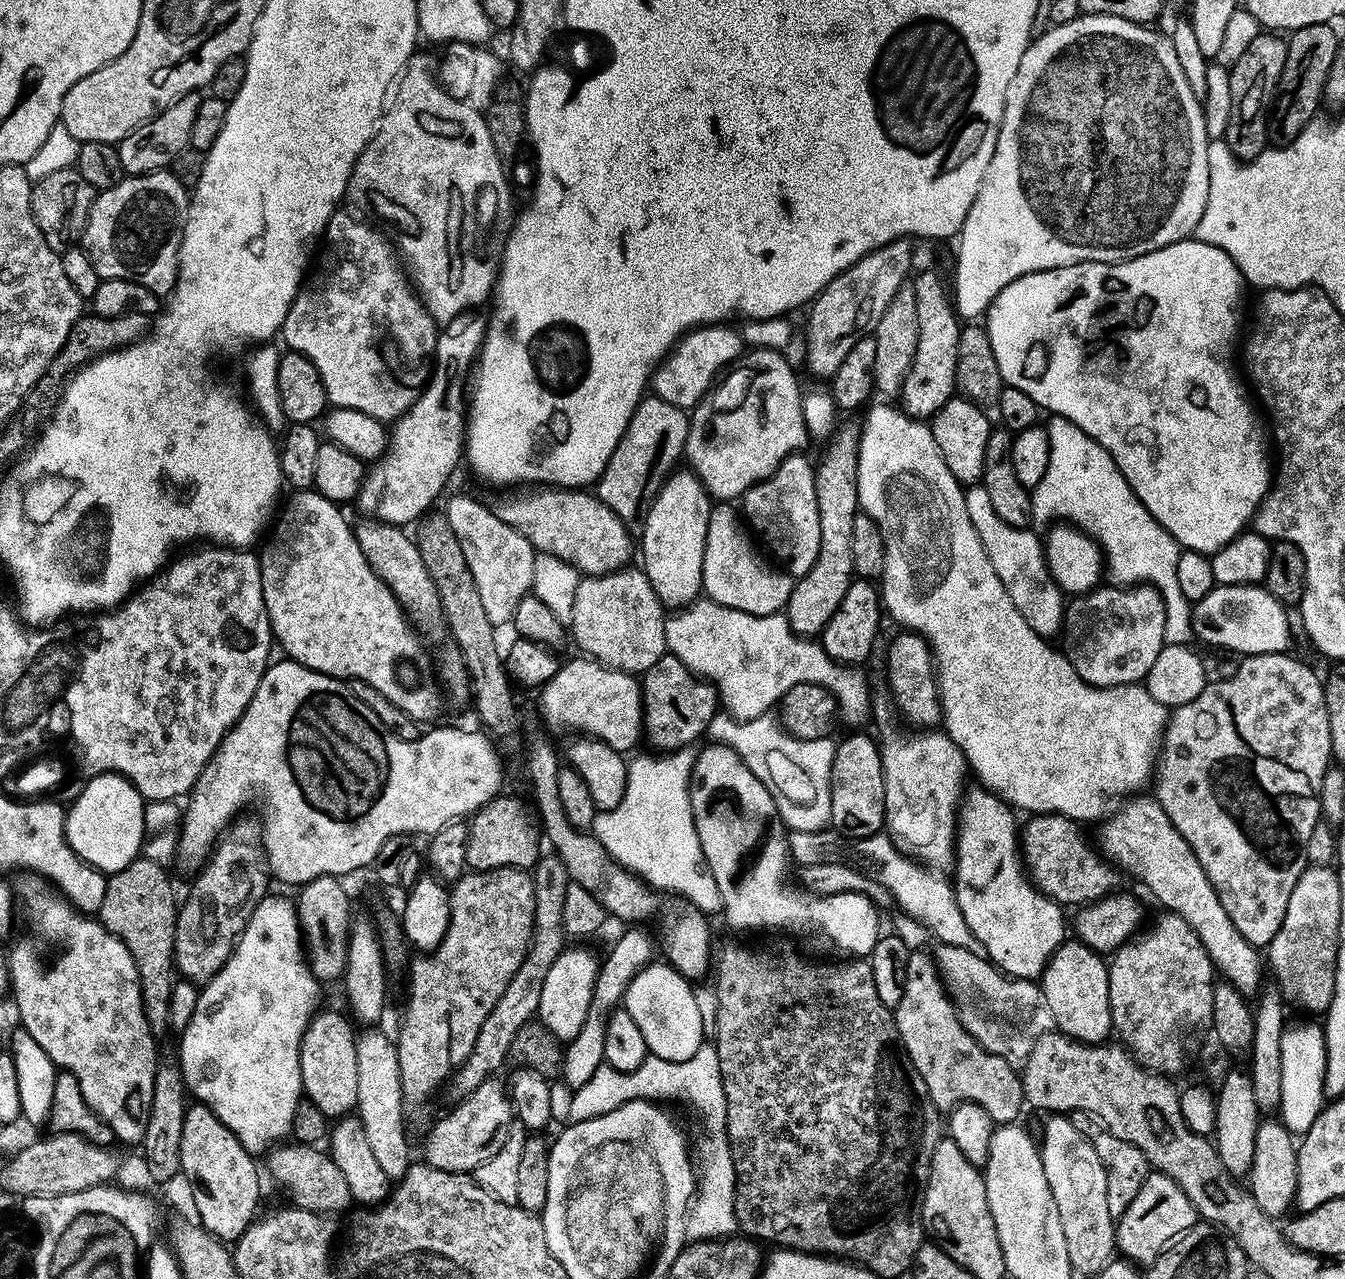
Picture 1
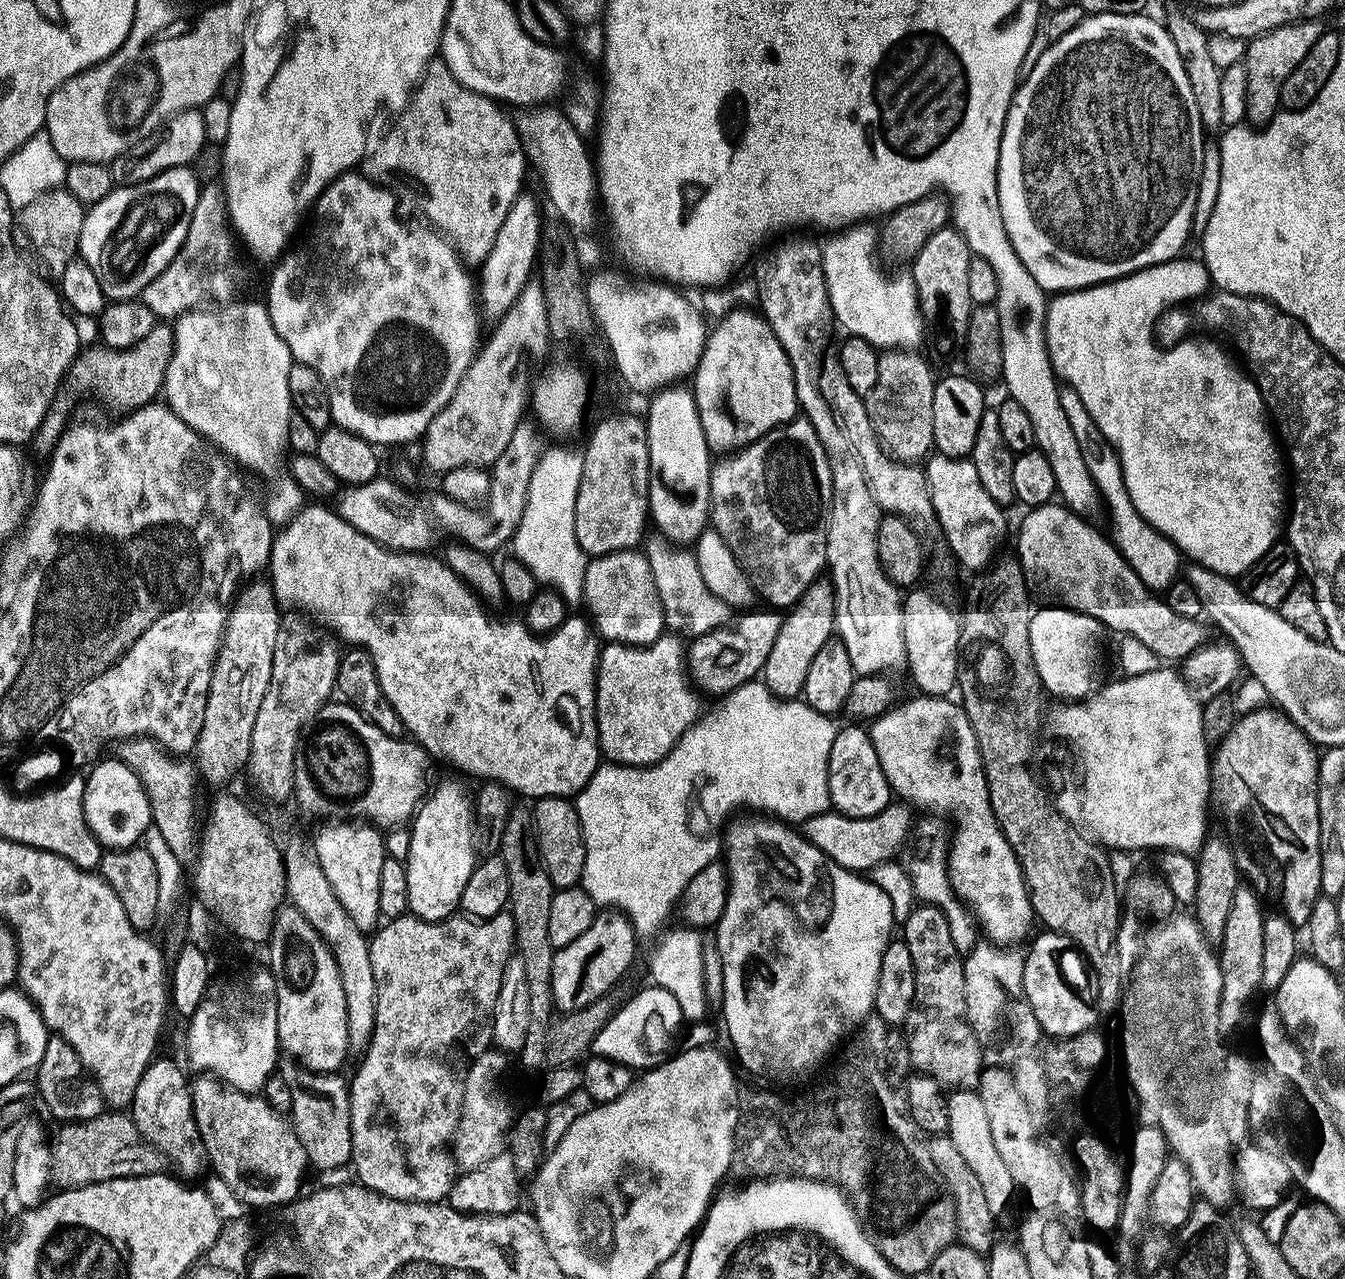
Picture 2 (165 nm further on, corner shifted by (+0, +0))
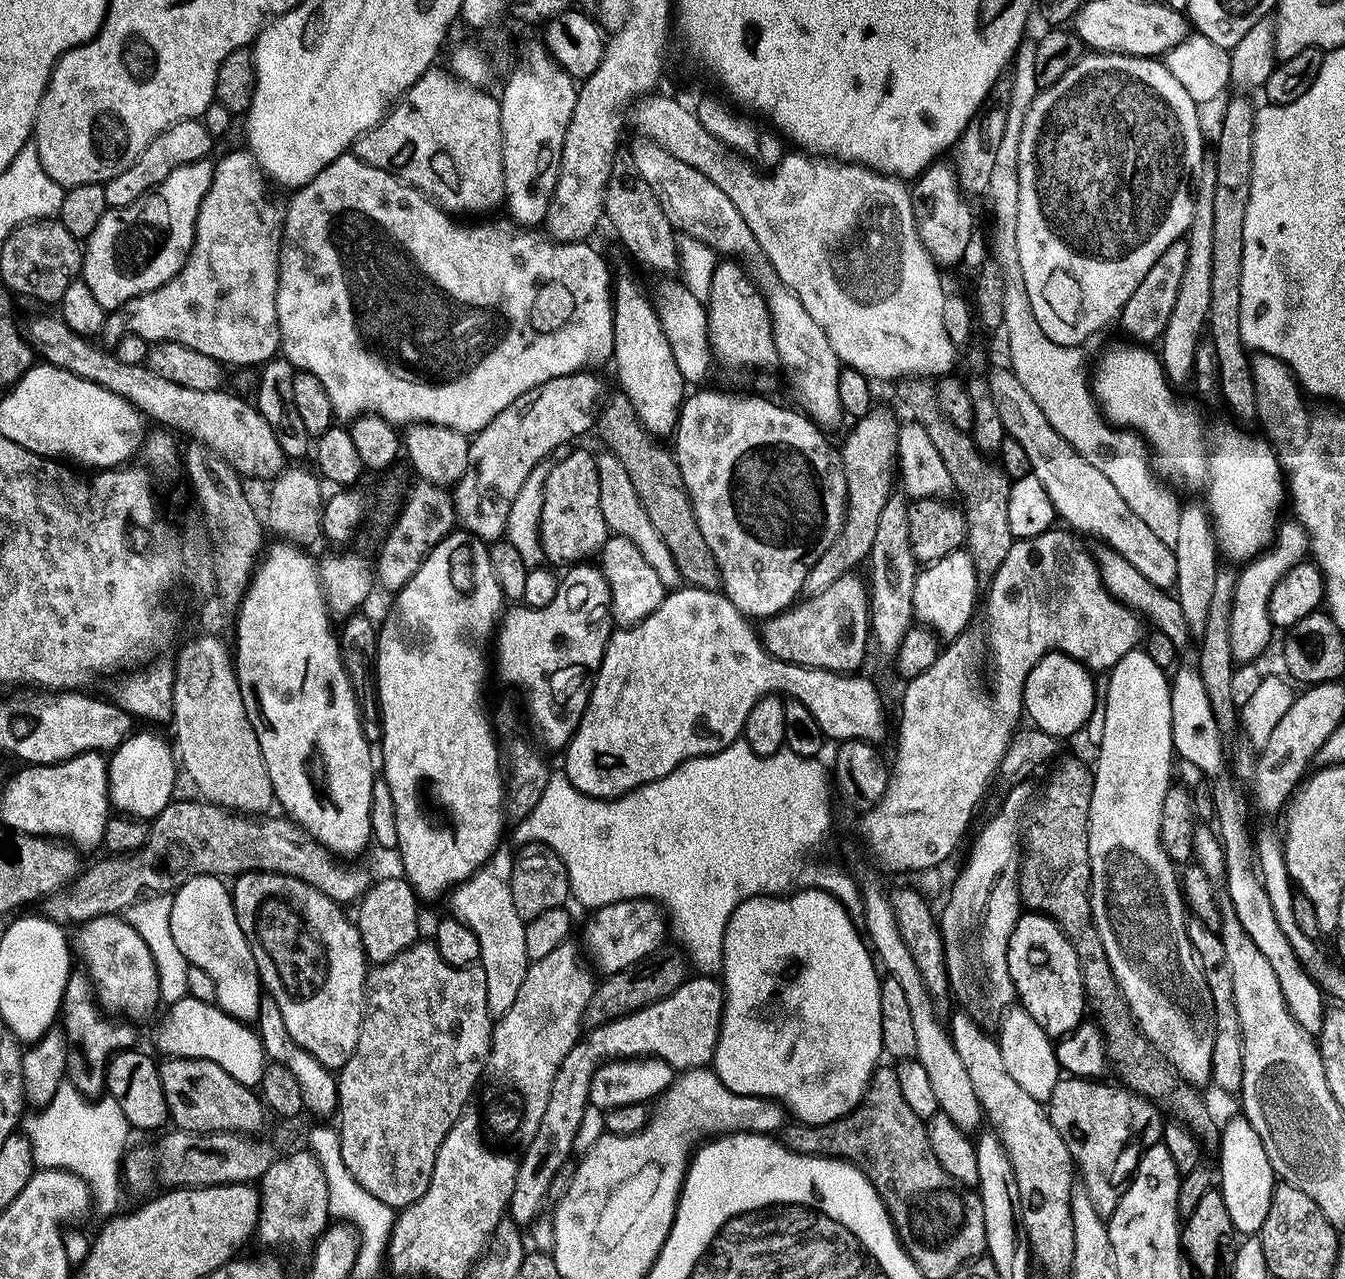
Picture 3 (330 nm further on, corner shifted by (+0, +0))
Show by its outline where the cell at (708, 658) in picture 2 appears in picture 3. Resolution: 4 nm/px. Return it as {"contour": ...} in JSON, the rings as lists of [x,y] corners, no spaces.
{"contour":[[[855,571],[830,582],[830,586],[811,593],[809,600],[801,599],[782,612],[769,616],[763,621],[762,643],[771,656],[787,660],[789,664],[802,664],[805,668],[826,668],[831,672],[855,673],[864,660],[870,646],[870,588]]]}

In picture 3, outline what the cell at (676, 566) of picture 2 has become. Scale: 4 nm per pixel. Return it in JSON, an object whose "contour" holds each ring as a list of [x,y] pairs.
{"contour":[[[604,454],[604,457],[601,455],[596,465],[600,471],[600,505],[609,529],[617,536],[630,538],[630,542],[634,542],[634,546],[642,550],[642,558],[646,558],[646,562],[654,566],[665,589],[675,589],[681,583],[682,577],[675,564],[674,554],[667,548],[667,543],[647,517],[646,510],[634,490],[634,482],[630,482],[630,474],[626,474],[622,462],[618,462],[618,458],[611,454]]]}

